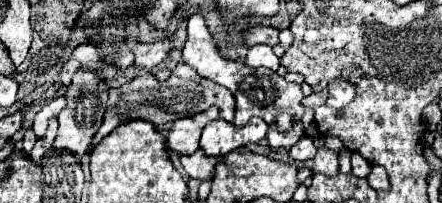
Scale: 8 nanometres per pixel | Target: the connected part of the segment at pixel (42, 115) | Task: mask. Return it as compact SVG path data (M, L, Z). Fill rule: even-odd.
M63 97L53 99L53 101L49 101L47 105L43 105L43 109L37 113L35 123L33 123L33 131L35 131L35 135L37 135L39 139L45 137L45 131L47 131L49 121L51 121L53 117L57 117L57 115L61 113L61 109L65 109L65 105L67 105L67 103L65 103Z

